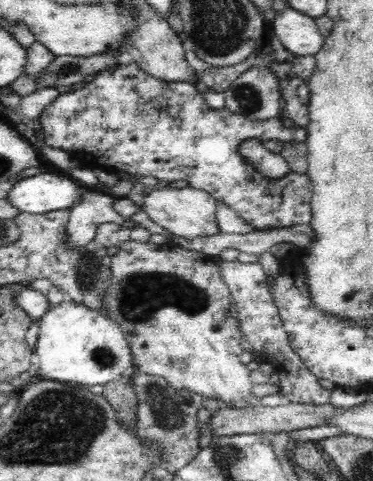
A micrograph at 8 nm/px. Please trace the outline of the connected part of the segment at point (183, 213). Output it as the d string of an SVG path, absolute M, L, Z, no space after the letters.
M186 186L152 190L144 196L142 209L154 223L162 225L178 237L194 239L194 237L208 237L208 235L221 232L216 223L216 200L202 189Z

